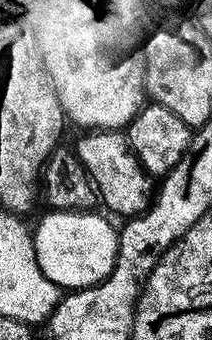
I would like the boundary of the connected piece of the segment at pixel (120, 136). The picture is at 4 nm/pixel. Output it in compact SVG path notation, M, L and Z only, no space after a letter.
M91 132L83 135L83 140L76 147L76 155L83 167L86 168L86 175L97 192L97 199L102 204L106 203L107 213L115 212L121 218L133 218L142 215L152 203L152 197L156 192L156 184L146 168L138 161L136 153L130 145L129 138L122 132Z

